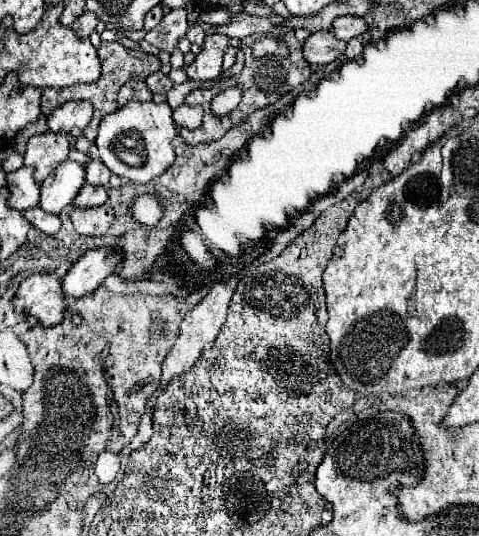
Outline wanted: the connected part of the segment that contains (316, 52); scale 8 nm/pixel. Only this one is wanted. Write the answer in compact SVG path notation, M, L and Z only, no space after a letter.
M332 32L310 34L304 42L304 58L310 64L328 64L340 56L340 44Z

